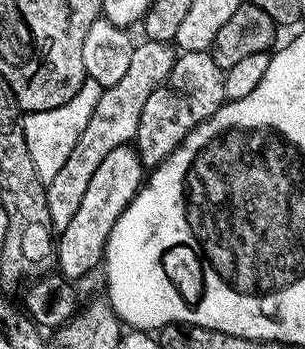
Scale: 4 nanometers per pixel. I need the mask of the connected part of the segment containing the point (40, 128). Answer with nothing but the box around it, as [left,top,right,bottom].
[22,79,103,185]

